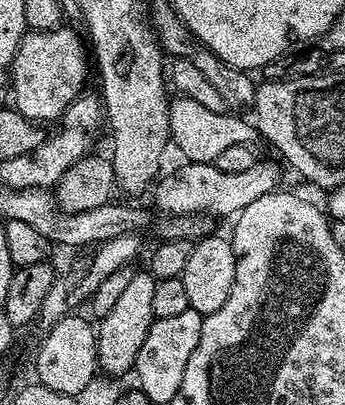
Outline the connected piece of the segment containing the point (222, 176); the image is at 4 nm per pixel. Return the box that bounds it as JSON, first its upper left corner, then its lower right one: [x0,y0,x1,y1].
[155,162,281,218]

